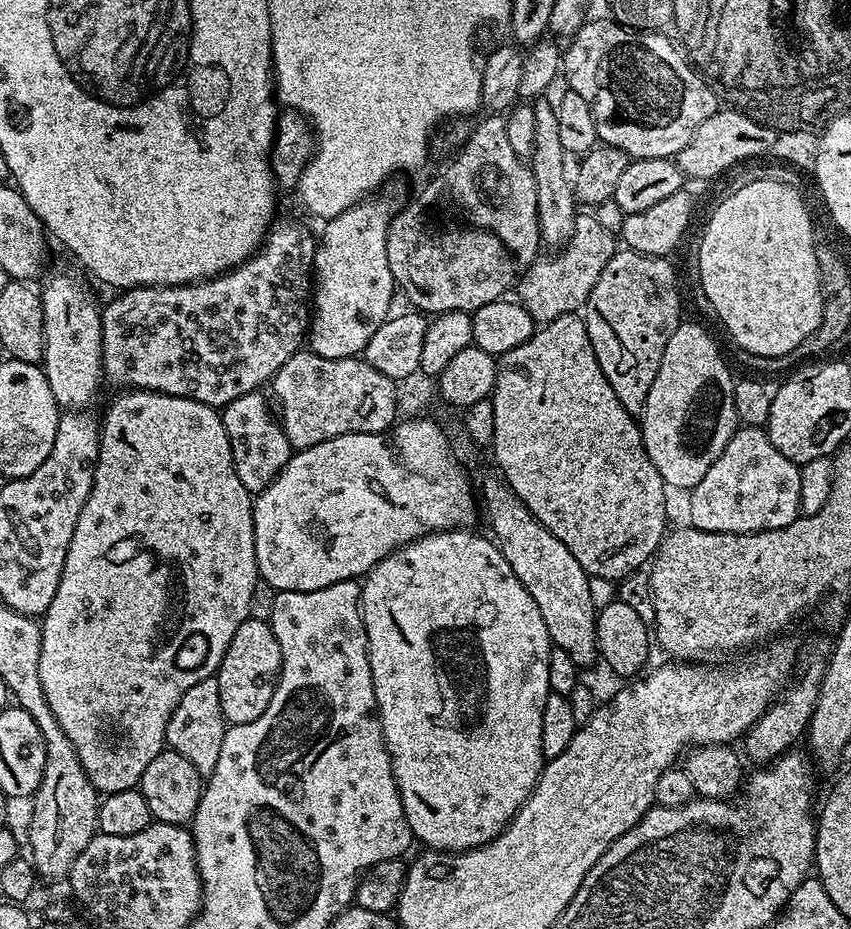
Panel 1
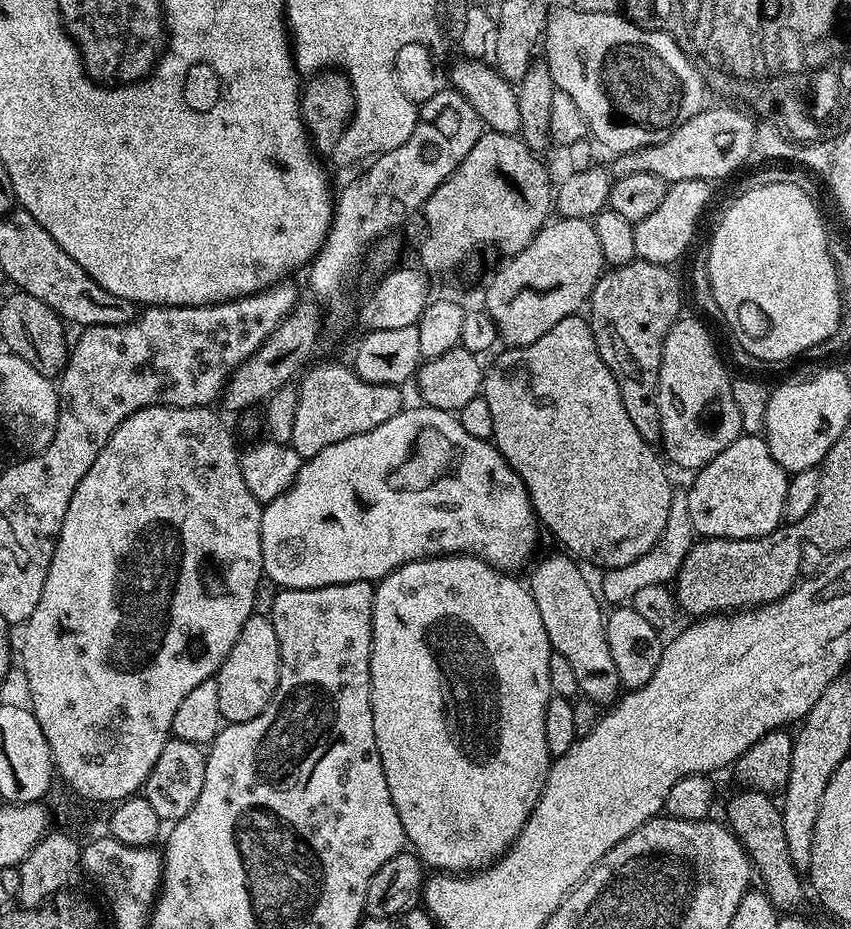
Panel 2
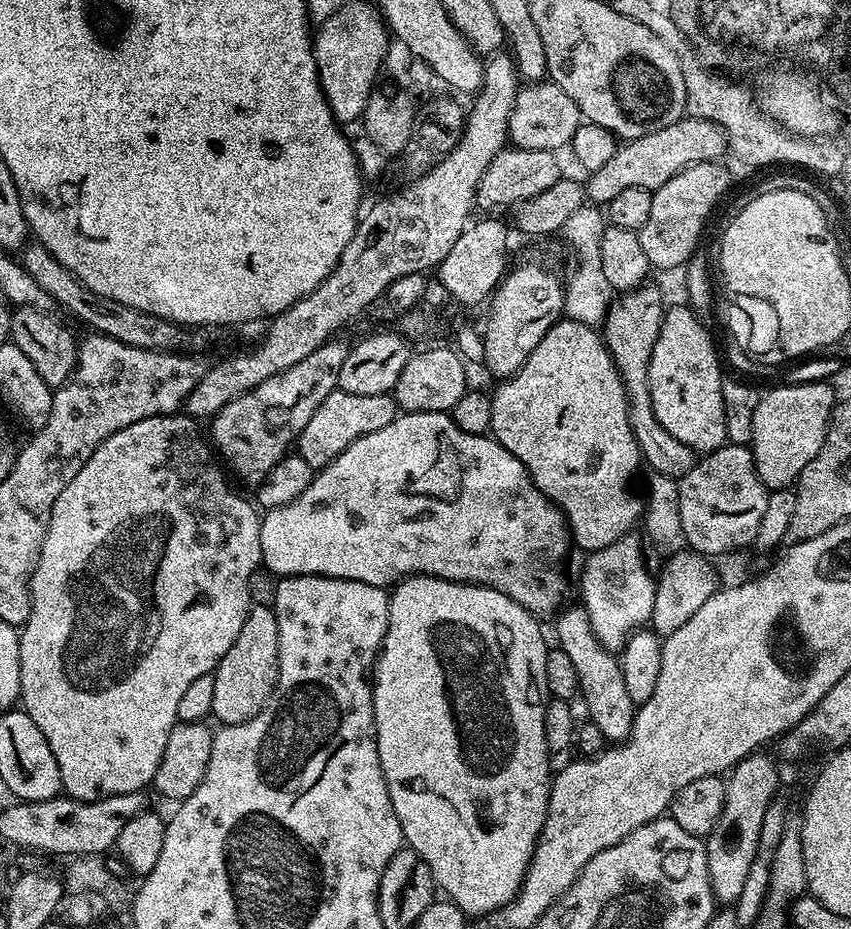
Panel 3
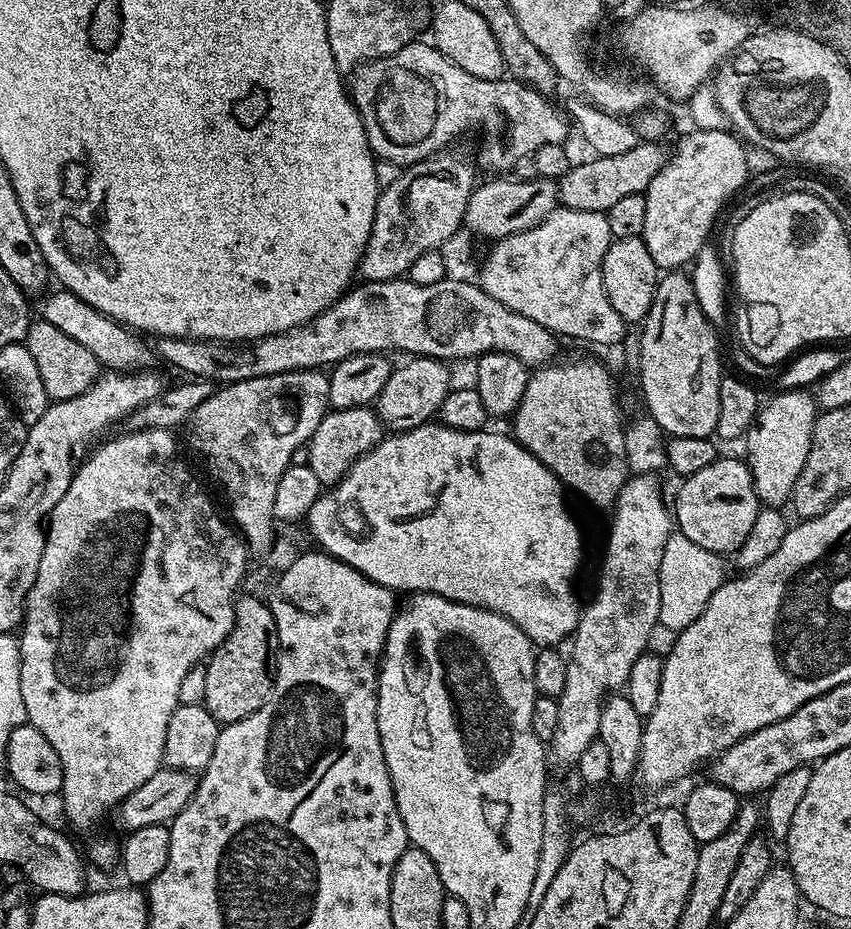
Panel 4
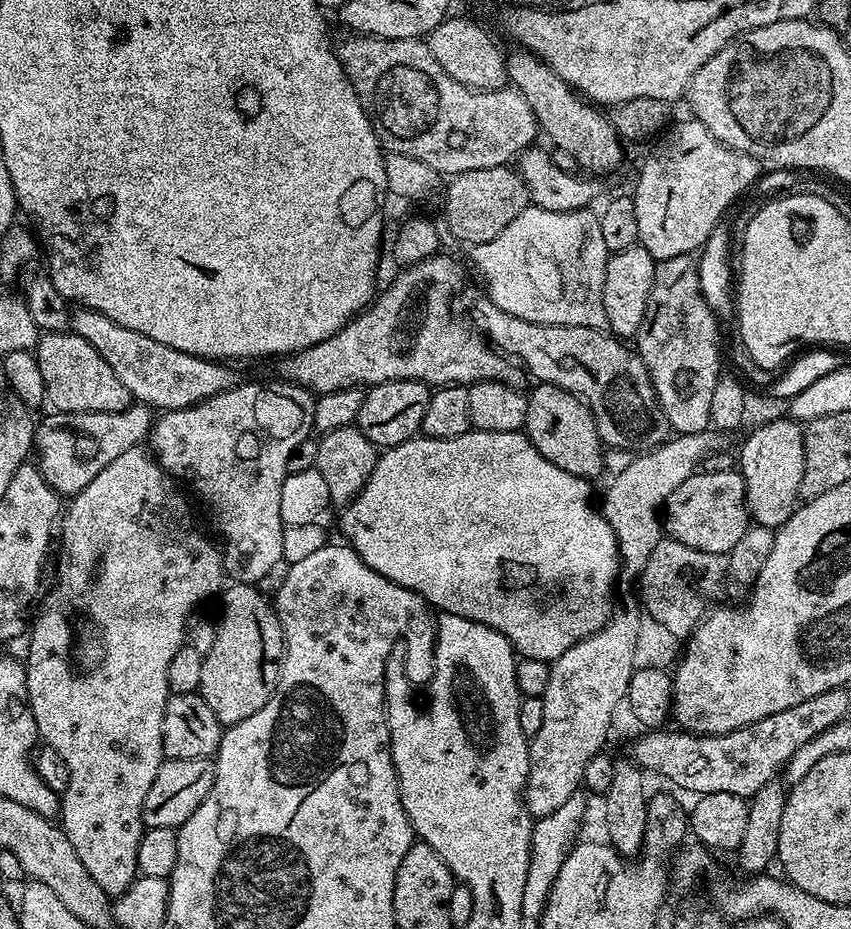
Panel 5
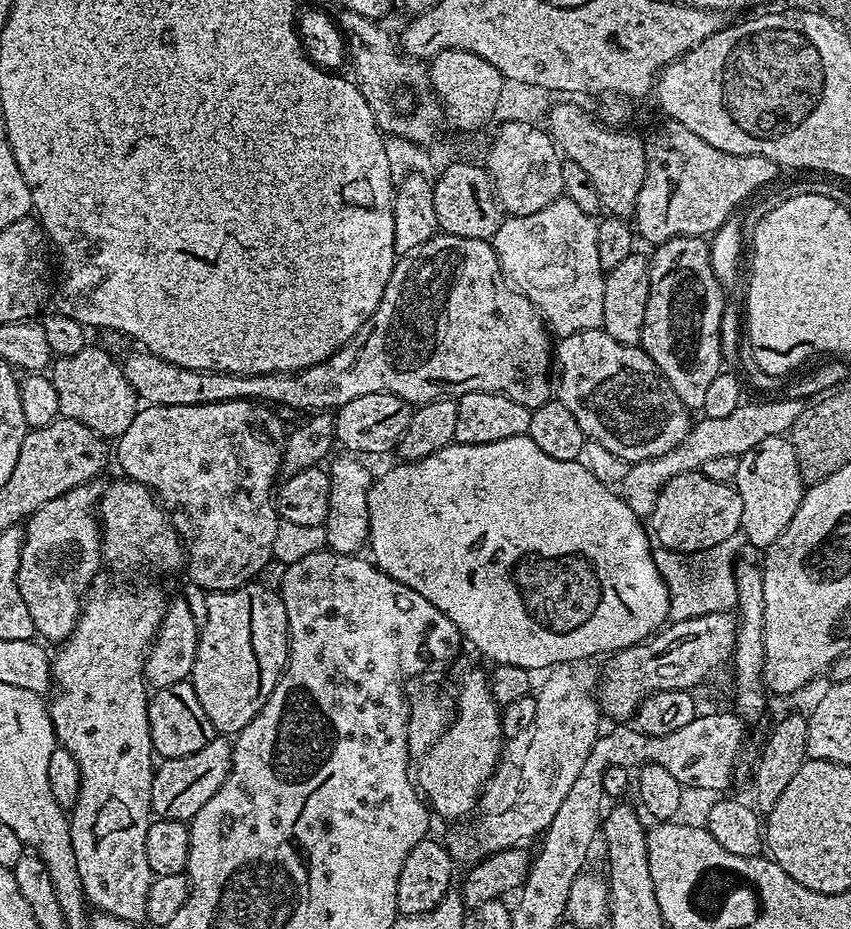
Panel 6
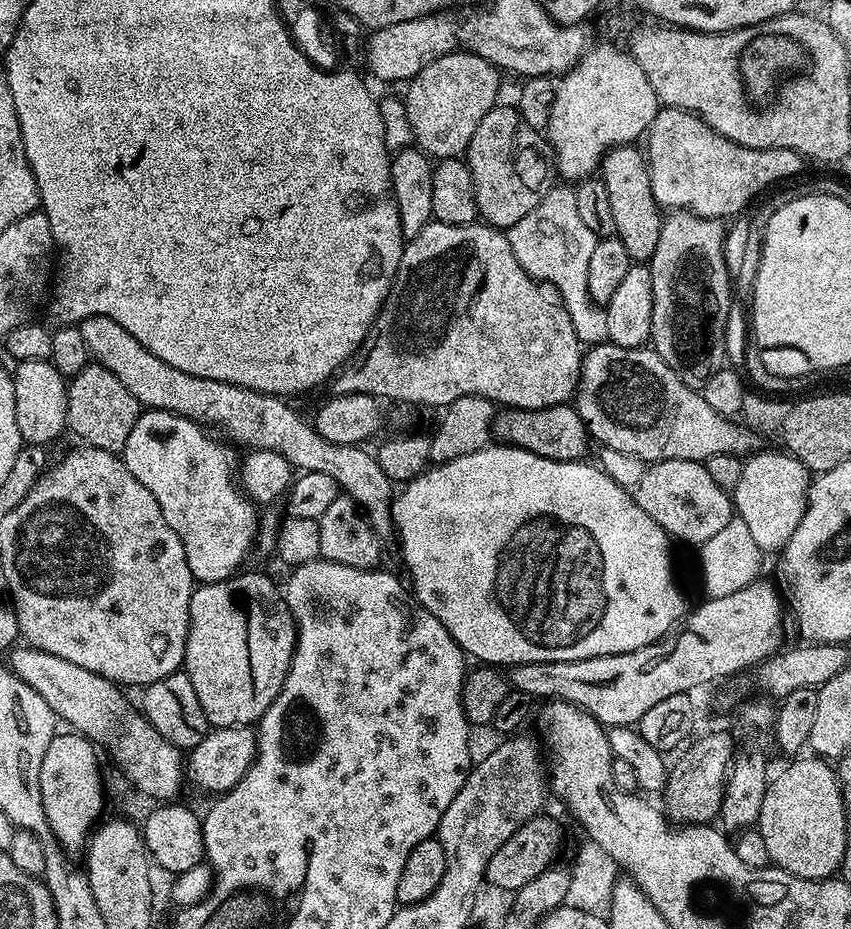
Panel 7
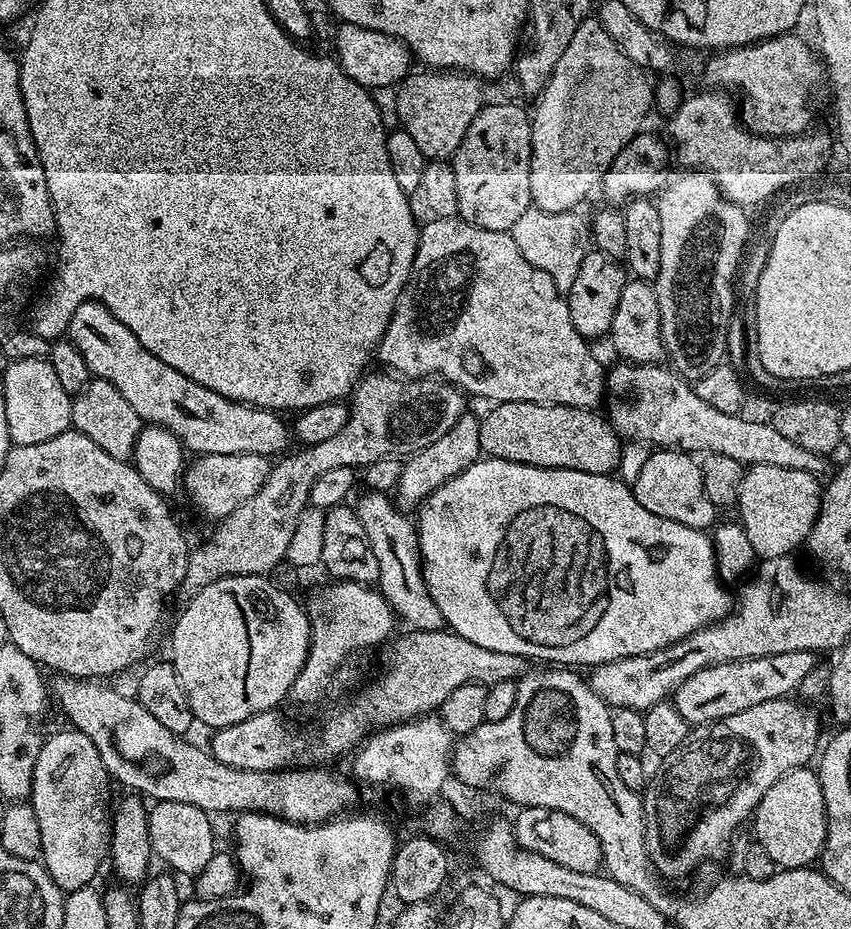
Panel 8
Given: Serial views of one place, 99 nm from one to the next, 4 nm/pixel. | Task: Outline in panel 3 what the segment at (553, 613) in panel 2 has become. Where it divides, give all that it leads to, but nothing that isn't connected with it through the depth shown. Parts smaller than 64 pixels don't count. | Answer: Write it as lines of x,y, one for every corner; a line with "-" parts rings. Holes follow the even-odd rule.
565,607
555,617
555,620
557,619
555,643
562,650
566,650
574,670
578,670
578,686
580,687
578,696
579,699
584,699
584,708
588,711
587,719
594,726
598,726
598,730
602,730
605,741
623,742
632,732
638,706
630,698
630,693
626,691
620,661
613,653
607,652
600,645
598,638
592,632
590,618
584,613
583,607
567,608

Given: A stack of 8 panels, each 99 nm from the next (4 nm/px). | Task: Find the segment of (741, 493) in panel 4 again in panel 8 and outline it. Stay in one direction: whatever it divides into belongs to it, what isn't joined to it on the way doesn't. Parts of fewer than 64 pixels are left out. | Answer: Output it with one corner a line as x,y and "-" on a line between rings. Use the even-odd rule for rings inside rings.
679,450
653,451
630,487
634,498
638,498
650,514
658,514
658,518
670,518
670,522
682,522
682,526
701,530
711,529
717,523
718,509
710,502
706,486
702,486
700,460
695,455

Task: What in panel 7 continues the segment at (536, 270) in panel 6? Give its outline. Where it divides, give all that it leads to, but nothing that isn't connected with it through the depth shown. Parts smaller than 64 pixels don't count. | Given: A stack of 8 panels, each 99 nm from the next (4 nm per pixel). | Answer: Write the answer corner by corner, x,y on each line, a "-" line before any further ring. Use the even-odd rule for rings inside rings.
555,185
530,214
526,214
521,221
516,222
514,226
507,229
506,235
511,249
514,250
515,258
517,258
522,268
526,270
528,276
541,283
552,284
558,290
571,322
574,324
576,336
583,345
591,346
603,343
608,337
605,309
593,303
589,296
589,286
587,285
591,252
594,251
598,237
583,223
578,213
578,207
576,207
575,191
569,185
561,185

